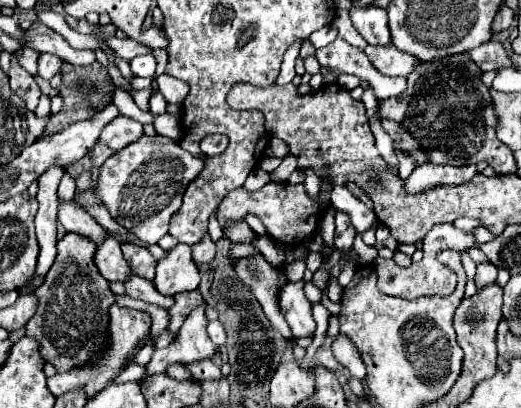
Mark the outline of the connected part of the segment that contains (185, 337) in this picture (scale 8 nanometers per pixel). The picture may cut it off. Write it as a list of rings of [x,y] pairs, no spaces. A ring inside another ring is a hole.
[[[200,304],[188,314],[188,320],[184,320],[184,324],[180,326],[176,340],[170,342],[166,348],[158,348],[154,352],[144,378],[150,374],[160,374],[166,366],[176,362],[194,362],[210,358],[216,352],[216,346],[206,334],[206,324],[206,304]]]

